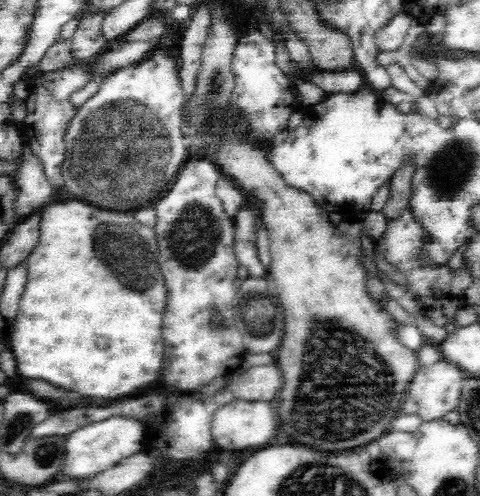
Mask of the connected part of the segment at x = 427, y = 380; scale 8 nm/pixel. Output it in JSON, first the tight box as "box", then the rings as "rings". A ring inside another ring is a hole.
{"box":[407,360,464,422],"rings":[[[440,360],[434,366],[418,366],[407,396],[417,402],[416,416],[422,422],[441,419],[460,404],[464,373],[456,364]]]}

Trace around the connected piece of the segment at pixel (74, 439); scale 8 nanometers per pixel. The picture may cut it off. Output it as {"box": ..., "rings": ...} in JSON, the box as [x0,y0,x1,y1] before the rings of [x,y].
{"box":[60,416,145,478],"rings":[[[112,416],[102,422],[94,422],[75,430],[65,437],[66,456],[60,468],[64,478],[90,478],[107,468],[116,466],[120,460],[128,458],[145,446],[145,425],[133,418]]]}

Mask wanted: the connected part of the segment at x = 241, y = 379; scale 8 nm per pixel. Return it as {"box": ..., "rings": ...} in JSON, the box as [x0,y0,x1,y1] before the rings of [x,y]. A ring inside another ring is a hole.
{"box":[228,363,282,401],"rings":[[[275,363],[253,366],[232,375],[228,383],[236,399],[269,401],[282,388],[282,371]]]}

